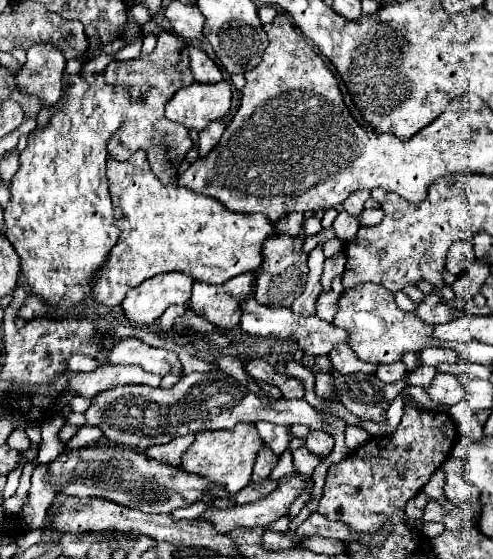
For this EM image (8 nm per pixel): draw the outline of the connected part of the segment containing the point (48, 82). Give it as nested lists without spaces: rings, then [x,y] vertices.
[[[34,45],[28,49],[28,59],[16,85],[40,97],[42,105],[54,105],[62,95],[62,73],[66,67],[64,55],[52,45]]]

